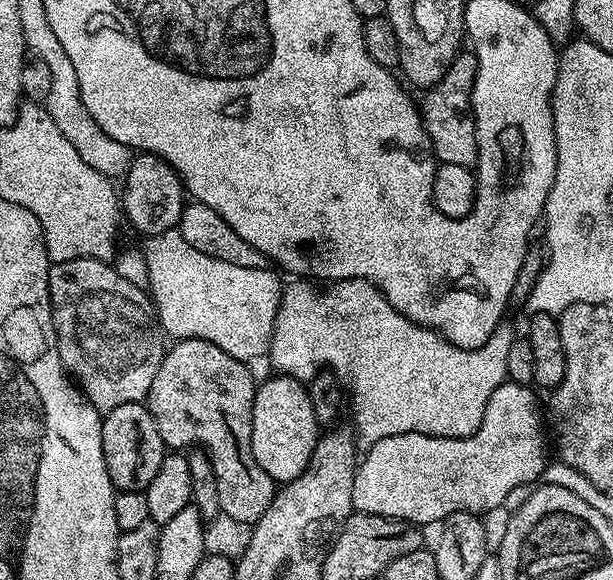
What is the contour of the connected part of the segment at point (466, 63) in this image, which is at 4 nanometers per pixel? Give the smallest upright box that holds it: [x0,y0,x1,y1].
[420,49,478,169]

